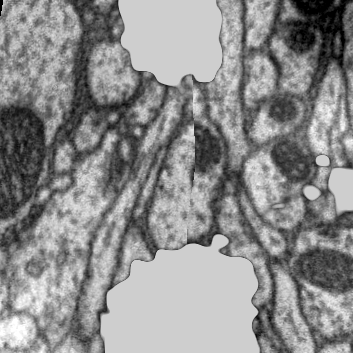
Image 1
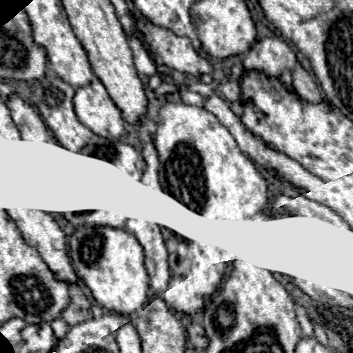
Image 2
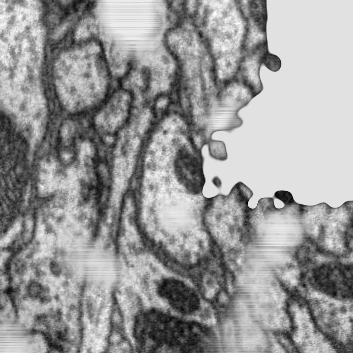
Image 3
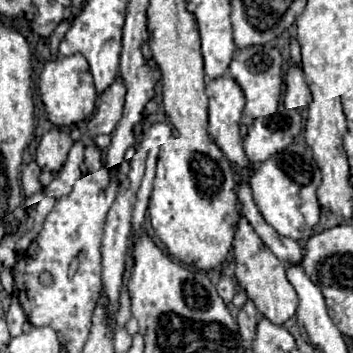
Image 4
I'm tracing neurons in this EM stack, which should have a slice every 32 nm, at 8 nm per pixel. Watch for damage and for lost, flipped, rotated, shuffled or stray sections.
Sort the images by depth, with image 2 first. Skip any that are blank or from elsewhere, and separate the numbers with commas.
2, 4, 1, 3

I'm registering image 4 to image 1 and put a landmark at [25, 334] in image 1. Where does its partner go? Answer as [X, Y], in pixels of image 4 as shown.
[48, 348]

